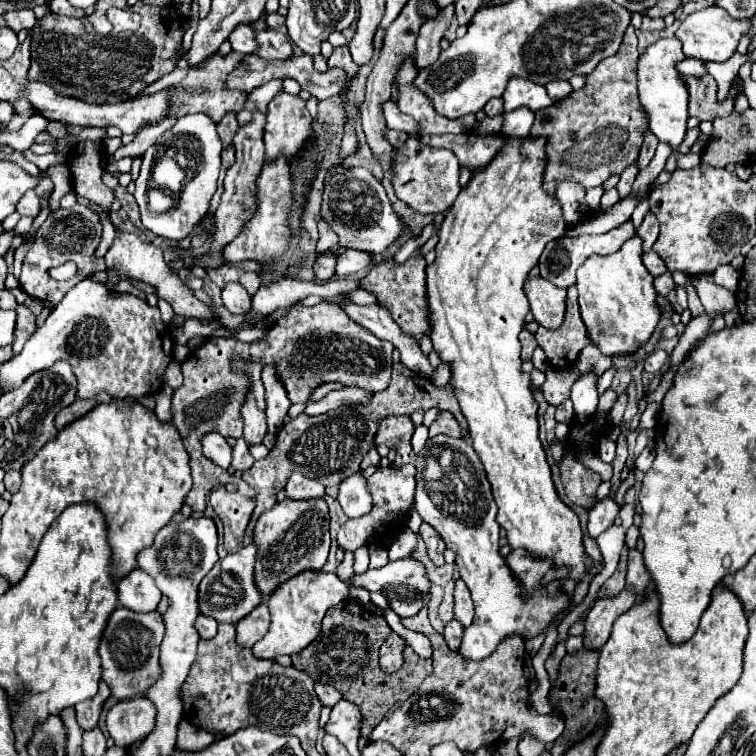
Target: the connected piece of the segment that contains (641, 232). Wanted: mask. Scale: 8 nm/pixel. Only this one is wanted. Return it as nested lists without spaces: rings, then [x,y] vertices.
[[[647,212],[645,214],[645,220],[637,228],[637,236],[643,240],[643,250],[649,252],[651,246],[655,244],[655,240],[657,240],[657,236],[659,236],[659,222],[653,216],[653,212]]]

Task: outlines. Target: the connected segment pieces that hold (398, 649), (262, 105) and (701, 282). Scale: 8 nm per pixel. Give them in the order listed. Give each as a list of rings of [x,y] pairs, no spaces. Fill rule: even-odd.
[[[395,632],[389,634],[389,638],[385,640],[385,644],[381,646],[379,650],[379,658],[381,658],[381,668],[385,672],[395,672],[401,668],[403,664],[403,646],[405,646],[405,640],[399,638]]]
[[[271,80],[271,82],[267,82],[267,84],[263,84],[263,86],[259,86],[259,88],[255,88],[255,90],[251,90],[249,94],[247,94],[247,100],[245,100],[244,107],[247,110],[261,110],[261,112],[265,112],[267,110],[267,104],[269,104],[269,100],[275,96],[275,92],[281,92],[281,82],[283,80]]]
[[[703,274],[703,276],[695,276],[691,278],[691,284],[695,286],[705,312],[729,312],[735,306],[735,298],[733,292],[713,284],[713,276],[711,274]]]

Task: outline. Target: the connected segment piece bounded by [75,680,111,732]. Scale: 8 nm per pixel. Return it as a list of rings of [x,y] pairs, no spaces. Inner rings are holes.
[[[101,680],[99,684],[99,692],[89,698],[89,700],[83,700],[75,706],[77,710],[77,720],[79,720],[79,726],[87,732],[87,730],[93,730],[97,726],[97,720],[99,720],[99,714],[101,714],[101,708],[105,704],[105,700],[109,698],[109,686]]]

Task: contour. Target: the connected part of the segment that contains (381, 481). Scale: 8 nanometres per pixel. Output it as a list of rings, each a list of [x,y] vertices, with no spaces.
[[[403,464],[401,468],[393,468],[393,466],[379,466],[375,470],[373,476],[367,478],[369,484],[369,492],[373,496],[373,508],[367,516],[359,516],[359,518],[351,518],[347,520],[337,536],[337,542],[341,548],[355,552],[357,548],[365,546],[365,544],[381,544],[381,546],[389,546],[391,540],[395,538],[395,534],[399,532],[399,524],[403,524],[403,520],[407,518],[411,506],[413,506],[413,494],[415,494],[415,466],[413,464]]]

